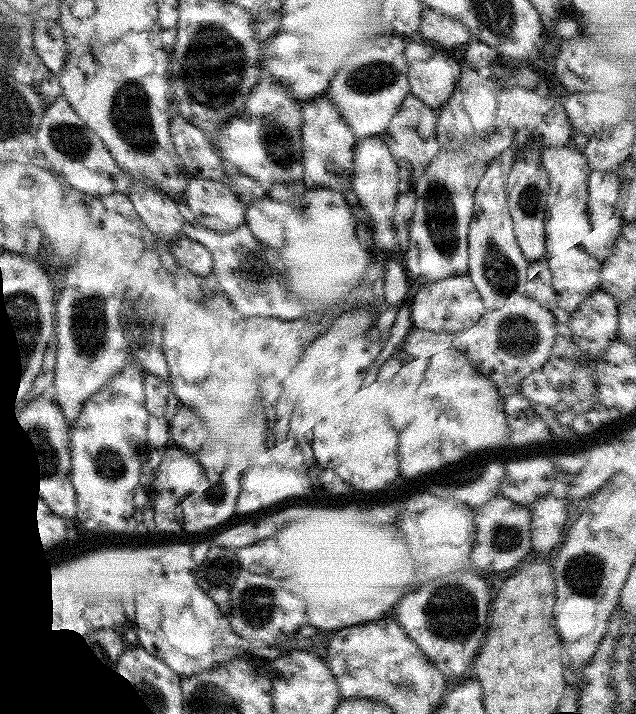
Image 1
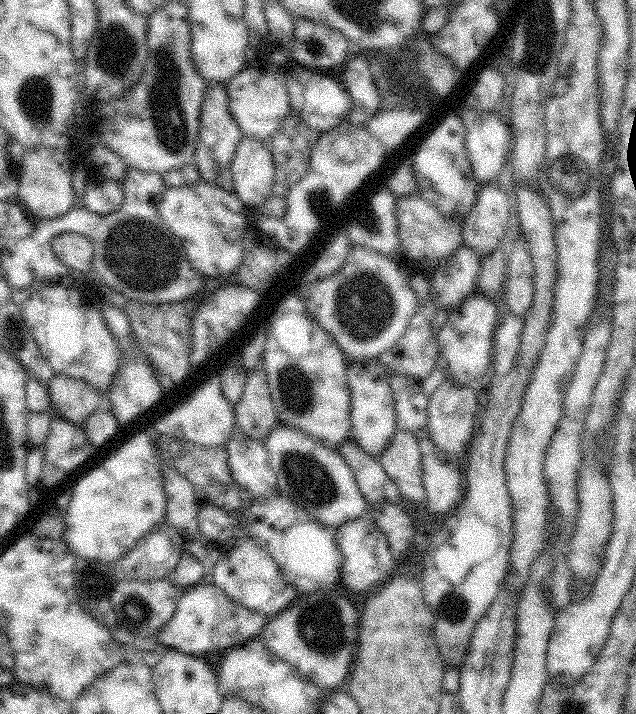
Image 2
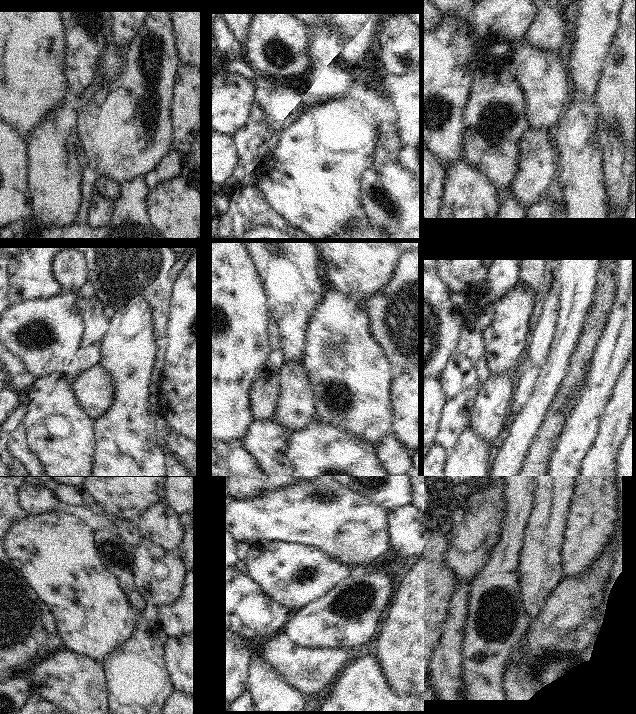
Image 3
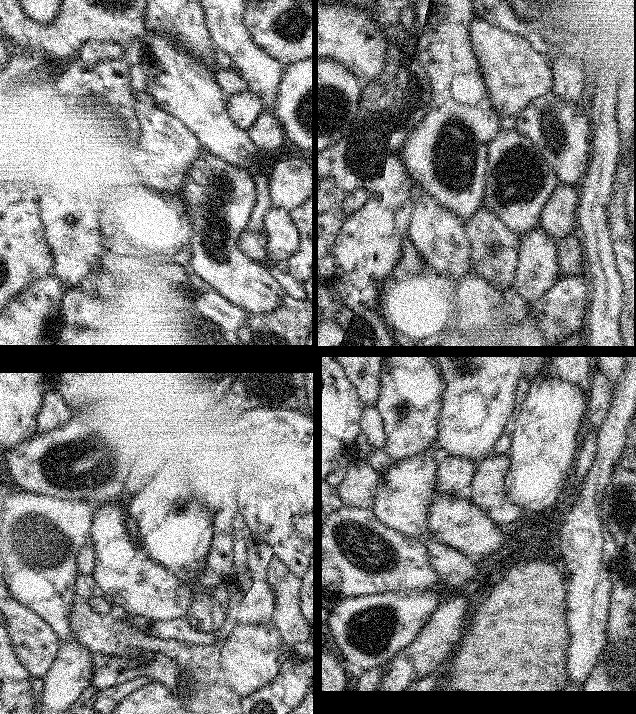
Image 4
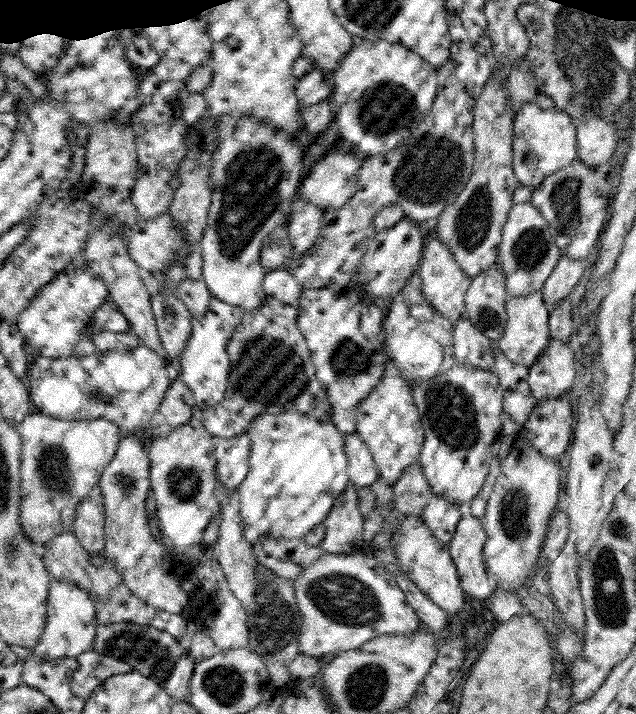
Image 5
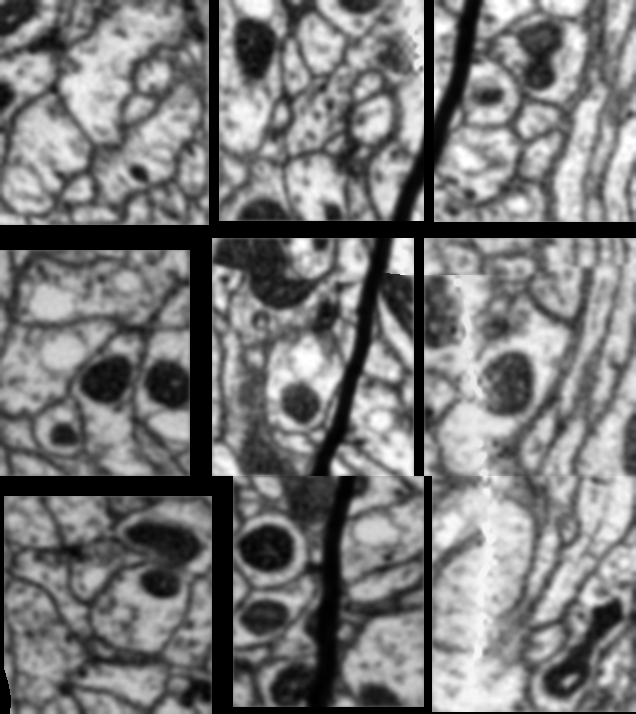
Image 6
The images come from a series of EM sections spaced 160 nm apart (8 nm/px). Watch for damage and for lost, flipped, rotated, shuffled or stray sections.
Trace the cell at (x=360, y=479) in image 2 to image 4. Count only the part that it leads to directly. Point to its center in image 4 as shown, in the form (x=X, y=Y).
(x=455, y=475)

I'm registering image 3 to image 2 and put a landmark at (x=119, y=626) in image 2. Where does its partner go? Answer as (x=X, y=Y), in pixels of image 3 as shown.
(x=139, y=606)

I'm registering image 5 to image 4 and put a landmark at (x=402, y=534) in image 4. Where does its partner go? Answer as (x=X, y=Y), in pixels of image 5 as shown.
(x=393, y=588)

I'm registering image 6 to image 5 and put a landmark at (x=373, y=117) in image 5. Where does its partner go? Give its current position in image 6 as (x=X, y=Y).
(x=346, y=0)

